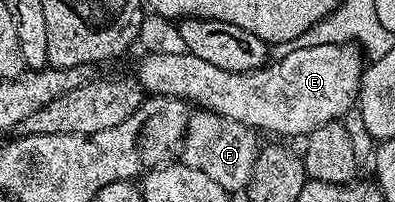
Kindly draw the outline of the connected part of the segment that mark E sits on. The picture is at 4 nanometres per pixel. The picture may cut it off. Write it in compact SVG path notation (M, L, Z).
M355 43L298 47L275 63L246 73L222 71L222 67L214 67L189 52L182 55L144 53L141 58L134 76L145 94L177 97L185 103L194 101L201 110L229 117L257 131L281 133L284 139L303 138L326 123L340 121L343 113L351 109L353 112L366 68L365 54Z

